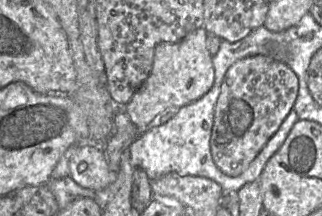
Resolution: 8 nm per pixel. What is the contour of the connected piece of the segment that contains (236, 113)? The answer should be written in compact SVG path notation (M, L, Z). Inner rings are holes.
M264 55L236 61L227 70L217 99L210 138L214 163L227 176L242 174L293 109L299 82L284 62Z

